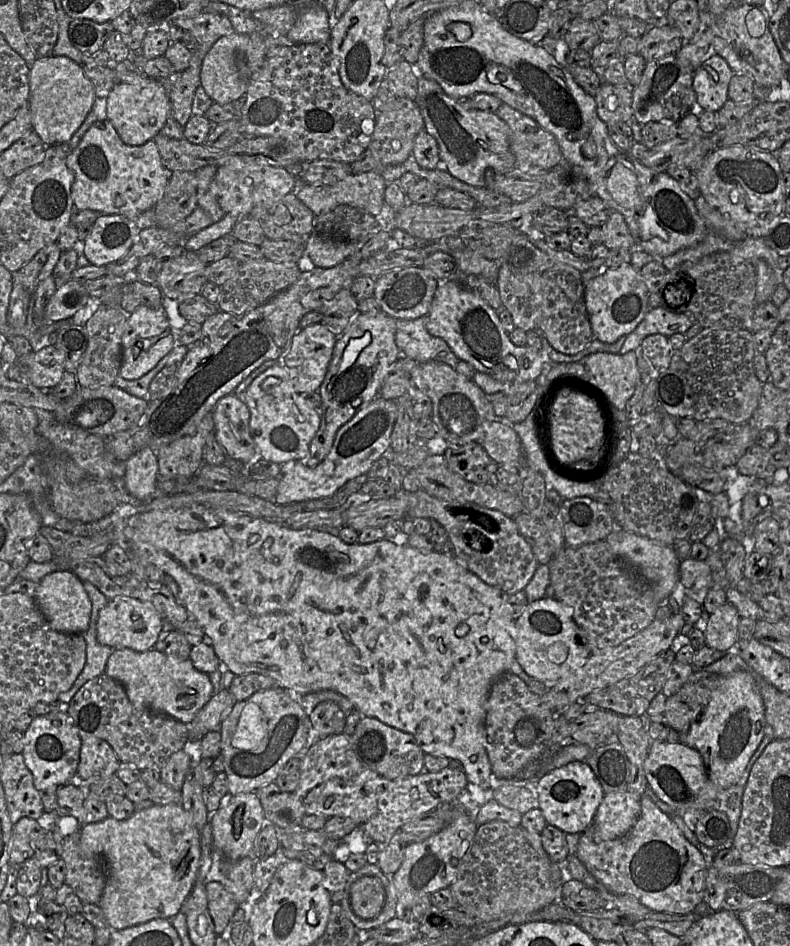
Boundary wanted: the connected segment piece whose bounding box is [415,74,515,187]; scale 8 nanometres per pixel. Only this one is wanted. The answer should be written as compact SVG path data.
M420 74L415 102L423 116L424 130L438 144L441 167L455 178L474 187L485 187L487 170L515 168L510 129L496 113L468 109L463 100L447 95L436 81Z

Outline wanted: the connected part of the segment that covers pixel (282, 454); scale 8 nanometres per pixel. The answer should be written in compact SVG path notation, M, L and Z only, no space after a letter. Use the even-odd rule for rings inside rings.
M274 366L257 376L240 397L250 412L249 429L258 450L258 457L279 465L290 461L304 461L309 454L312 439L320 426L318 411L306 398L295 390L296 372L287 366Z

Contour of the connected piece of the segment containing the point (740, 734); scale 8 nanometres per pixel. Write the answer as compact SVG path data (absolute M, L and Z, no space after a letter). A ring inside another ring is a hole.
M735 671L715 677L714 689L699 717L690 725L685 744L700 752L708 777L727 790L739 781L764 738L766 726L765 707L754 676L747 671Z

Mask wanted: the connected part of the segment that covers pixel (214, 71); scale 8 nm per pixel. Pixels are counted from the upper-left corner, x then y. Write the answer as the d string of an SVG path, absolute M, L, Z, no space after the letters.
M233 33L218 39L205 55L200 73L201 85L211 100L218 104L229 104L244 95L250 79L250 70L245 63L249 35Z

